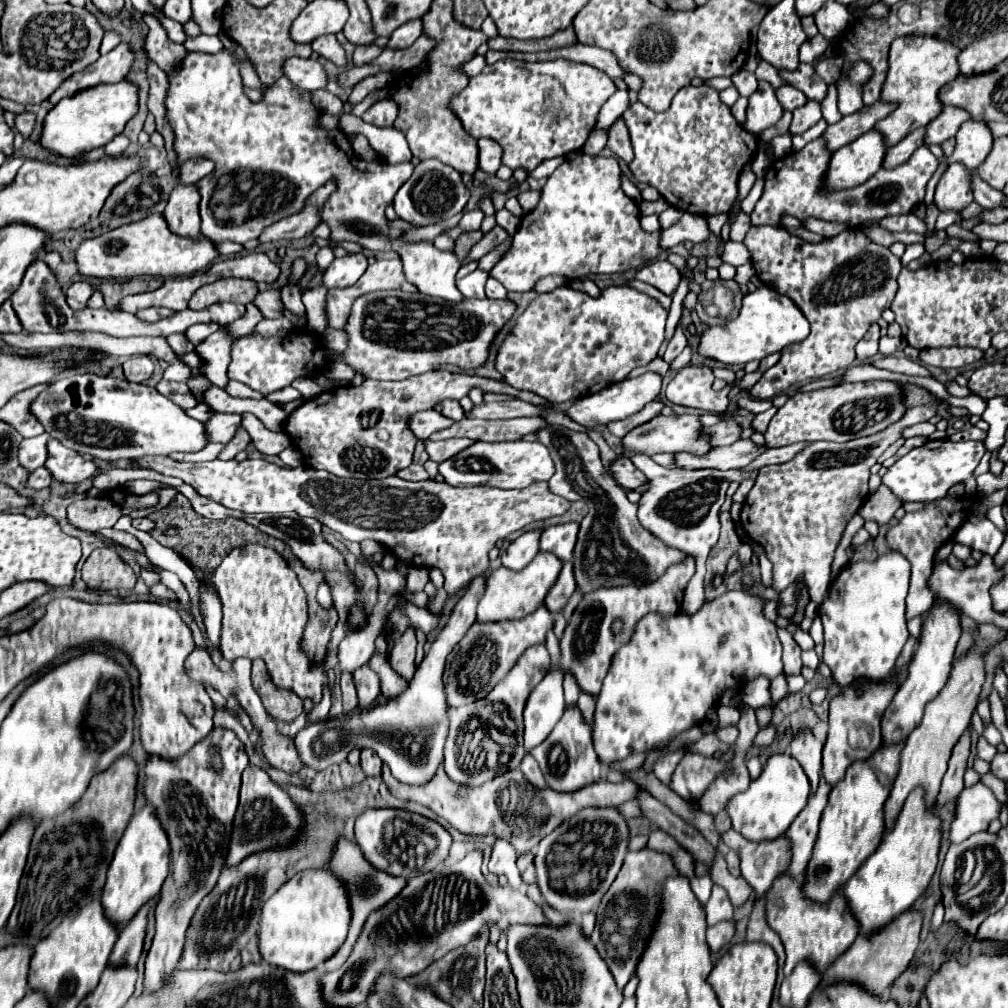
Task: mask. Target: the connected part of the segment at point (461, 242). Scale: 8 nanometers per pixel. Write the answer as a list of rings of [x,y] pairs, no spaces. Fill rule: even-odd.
[[[468,231],[468,233],[462,233],[458,239],[456,239],[456,245],[454,245],[454,255],[462,261],[464,255],[468,255],[472,243],[476,243],[476,239],[480,239],[482,231]]]

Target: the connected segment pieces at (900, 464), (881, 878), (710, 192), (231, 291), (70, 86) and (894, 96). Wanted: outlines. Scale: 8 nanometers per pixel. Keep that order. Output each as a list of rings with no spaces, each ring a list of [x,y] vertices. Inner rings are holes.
[[[927,441],[922,447],[916,447],[908,455],[898,459],[886,471],[882,483],[890,487],[902,501],[934,501],[944,497],[954,485],[964,485],[965,495],[974,495],[977,493],[974,469],[978,467],[984,451],[986,449],[982,441]]]
[[[916,787],[898,813],[894,827],[888,831],[888,835],[882,837],[878,849],[844,885],[844,895],[860,923],[860,933],[870,935],[872,931],[878,931],[884,923],[908,911],[912,903],[926,891],[938,865],[940,837],[942,819],[938,817],[938,807],[930,811],[924,801],[924,789]]]
[[[706,83],[700,87],[686,85],[674,95],[668,111],[656,113],[636,101],[624,111],[622,119],[626,121],[634,149],[634,159],[632,163],[628,163],[628,167],[640,183],[652,185],[672,207],[684,209],[686,213],[708,217],[716,213],[728,213],[732,209],[738,199],[736,179],[742,169],[754,159],[752,149],[756,147],[758,137],[742,129],[742,125],[732,117],[730,107],[718,99],[716,89],[708,87]]]
[[[220,279],[216,283],[198,289],[190,299],[190,309],[200,311],[220,301],[234,301],[248,305],[254,299],[256,291],[258,291],[256,283],[252,283],[250,279]]]
[[[120,43],[116,49],[112,49],[108,55],[102,55],[92,67],[86,67],[84,71],[72,75],[72,79],[66,79],[60,89],[50,97],[50,101],[56,105],[60,99],[76,95],[82,89],[94,87],[98,83],[116,83],[126,79],[130,73],[130,67],[134,63],[134,53],[128,43]]]
[[[914,37],[912,45],[906,45],[904,39],[896,39],[890,47],[890,69],[888,69],[888,79],[884,83],[882,91],[882,101],[896,101],[898,109],[892,111],[886,119],[876,123],[876,131],[880,131],[886,139],[886,145],[892,147],[900,139],[904,139],[908,133],[912,133],[918,127],[928,125],[932,119],[936,119],[942,113],[942,103],[938,99],[938,91],[954,81],[960,75],[958,69],[958,53],[960,49],[938,37]]]

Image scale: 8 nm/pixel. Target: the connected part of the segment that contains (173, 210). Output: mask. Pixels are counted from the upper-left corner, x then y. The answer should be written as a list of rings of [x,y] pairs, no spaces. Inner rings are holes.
[[[176,185],[164,209],[168,229],[178,237],[200,239],[200,215],[198,215],[200,193],[196,185]]]

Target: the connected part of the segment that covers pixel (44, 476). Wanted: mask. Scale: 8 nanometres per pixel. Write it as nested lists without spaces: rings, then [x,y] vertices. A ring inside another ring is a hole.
[[[40,467],[40,469],[36,469],[34,473],[30,473],[30,475],[28,475],[26,487],[30,487],[30,489],[36,489],[36,491],[40,491],[40,489],[48,487],[50,483],[52,483],[52,477],[48,475],[48,471],[44,471],[44,467]]]

